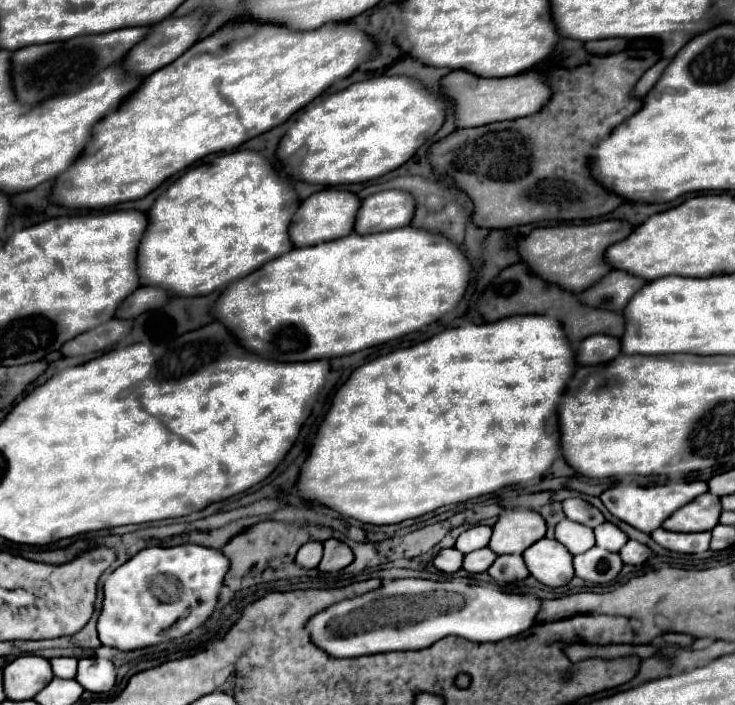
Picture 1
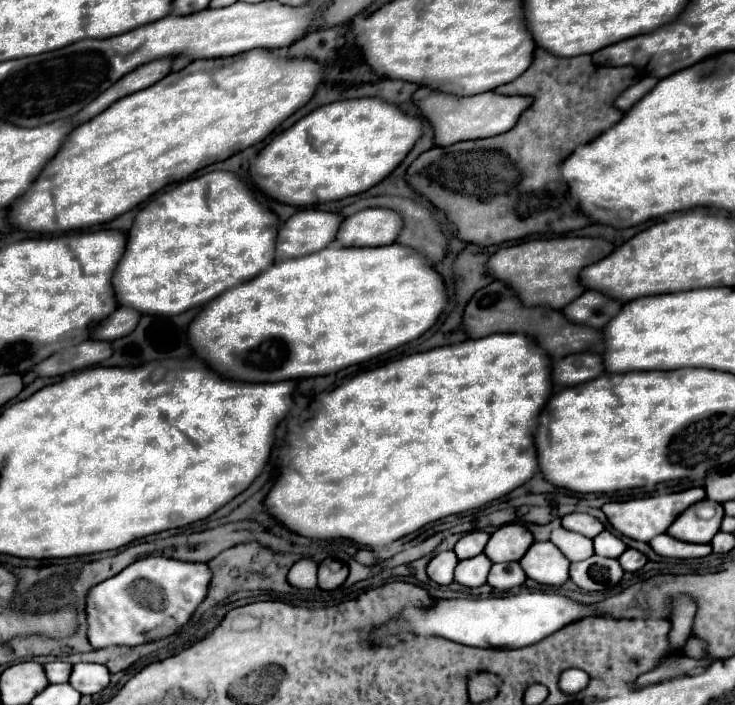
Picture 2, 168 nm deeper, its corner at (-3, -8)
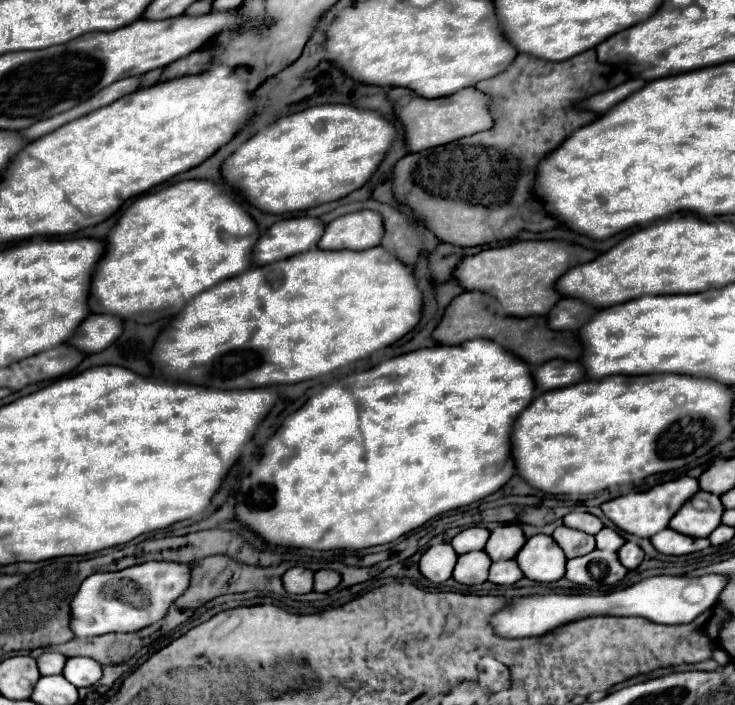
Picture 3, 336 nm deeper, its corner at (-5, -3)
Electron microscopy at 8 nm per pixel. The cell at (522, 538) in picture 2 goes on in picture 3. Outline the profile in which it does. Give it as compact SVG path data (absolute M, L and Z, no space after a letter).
M502 524L490 534L488 544L486 544L484 550L488 552L488 556L494 562L496 560L510 560L524 546L524 542L526 542L526 538L524 538L520 526L516 526L516 524Z

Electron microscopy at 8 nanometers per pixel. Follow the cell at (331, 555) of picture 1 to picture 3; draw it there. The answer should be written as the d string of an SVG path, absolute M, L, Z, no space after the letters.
M318 570L314 574L314 592L330 592L340 584L340 574L334 570Z

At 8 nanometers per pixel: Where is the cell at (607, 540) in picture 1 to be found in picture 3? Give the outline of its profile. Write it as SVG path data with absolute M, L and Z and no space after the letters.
M602 528L596 534L596 548L600 548L600 550L612 550L612 552L616 552L622 544L624 544L624 538L618 532L610 530L610 528Z

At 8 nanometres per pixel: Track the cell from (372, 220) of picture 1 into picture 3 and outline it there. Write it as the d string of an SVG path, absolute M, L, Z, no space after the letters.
M372 210L354 212L332 220L318 240L320 250L368 250L382 240L380 214Z

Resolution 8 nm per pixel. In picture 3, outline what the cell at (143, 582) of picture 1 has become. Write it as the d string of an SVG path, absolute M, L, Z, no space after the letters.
M144 562L120 572L88 576L72 600L70 628L76 636L100 636L108 632L136 632L164 618L172 600L188 588L188 564Z

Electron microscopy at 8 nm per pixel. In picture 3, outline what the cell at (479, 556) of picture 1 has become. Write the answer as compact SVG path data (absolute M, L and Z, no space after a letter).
M484 550L466 552L464 556L458 556L458 562L456 562L454 572L452 572L452 578L456 582L460 582L460 584L466 584L466 586L482 584L488 578L490 564L492 564L492 560Z

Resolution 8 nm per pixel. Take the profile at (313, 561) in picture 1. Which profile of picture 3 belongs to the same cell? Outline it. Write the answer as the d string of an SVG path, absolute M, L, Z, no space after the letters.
M296 566L284 574L284 588L290 594L308 594L312 592L312 584L314 584L312 570Z

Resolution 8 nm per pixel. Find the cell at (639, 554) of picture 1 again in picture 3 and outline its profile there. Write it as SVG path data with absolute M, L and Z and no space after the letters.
M626 542L620 550L618 550L618 556L620 556L620 562L628 568L628 570L634 570L638 568L638 564L644 560L644 552L638 544L634 542Z

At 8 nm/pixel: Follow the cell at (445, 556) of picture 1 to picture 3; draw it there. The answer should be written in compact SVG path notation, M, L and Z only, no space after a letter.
M438 544L424 552L420 558L420 572L434 584L446 582L452 576L452 568L458 556L450 544Z

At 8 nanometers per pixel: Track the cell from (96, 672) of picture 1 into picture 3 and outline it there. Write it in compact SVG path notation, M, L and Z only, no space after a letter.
M68 658L64 664L64 676L76 688L94 686L102 678L102 666L92 658Z

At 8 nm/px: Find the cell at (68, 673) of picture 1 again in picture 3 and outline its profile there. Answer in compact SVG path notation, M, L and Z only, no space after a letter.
M44 652L36 658L38 670L42 676L52 676L52 674L62 674L62 668L66 664L66 658L60 656L58 652Z

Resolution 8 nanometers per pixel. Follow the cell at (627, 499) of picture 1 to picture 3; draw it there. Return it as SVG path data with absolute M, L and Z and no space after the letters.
M680 476L676 480L658 484L654 488L650 488L648 492L636 492L636 494L626 494L620 498L614 498L610 502L604 502L600 508L606 514L606 518L610 518L620 530L640 536L640 538L650 538L656 532L664 530L668 526L668 520L678 512L678 508L690 500L696 492L700 490L698 480L690 478L690 476Z

